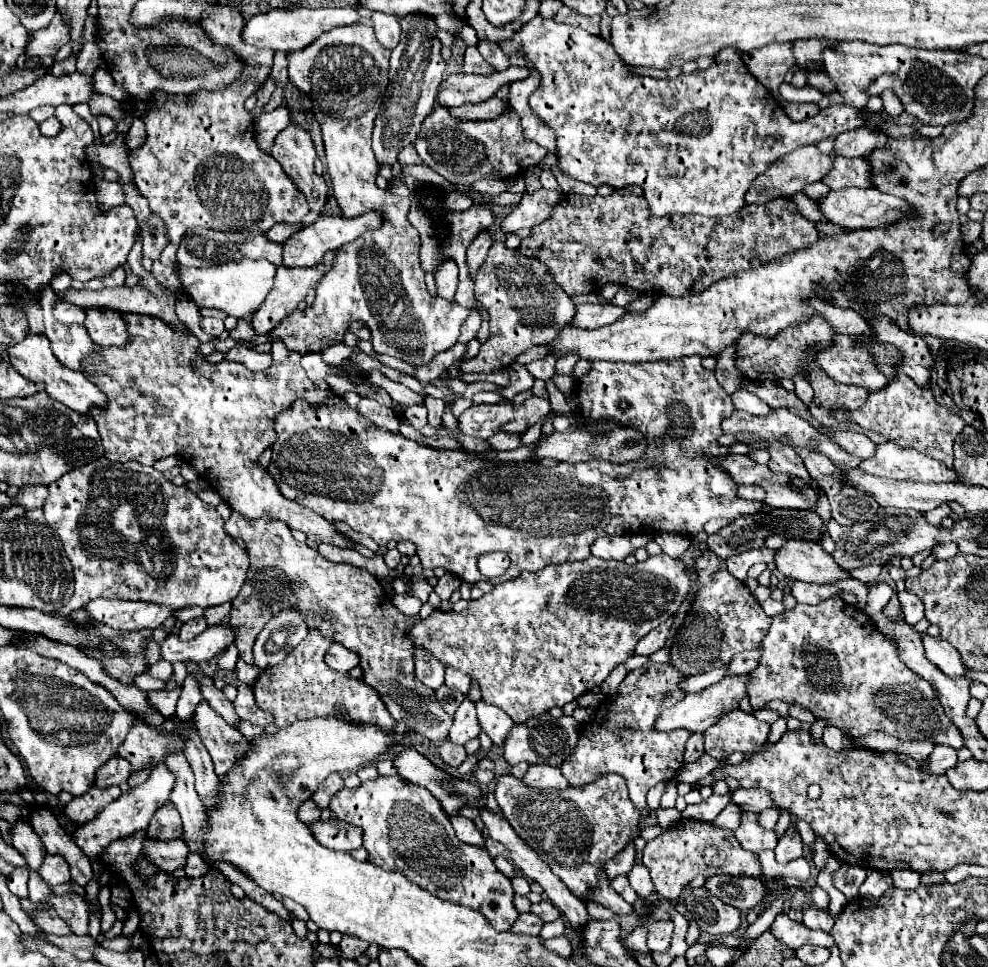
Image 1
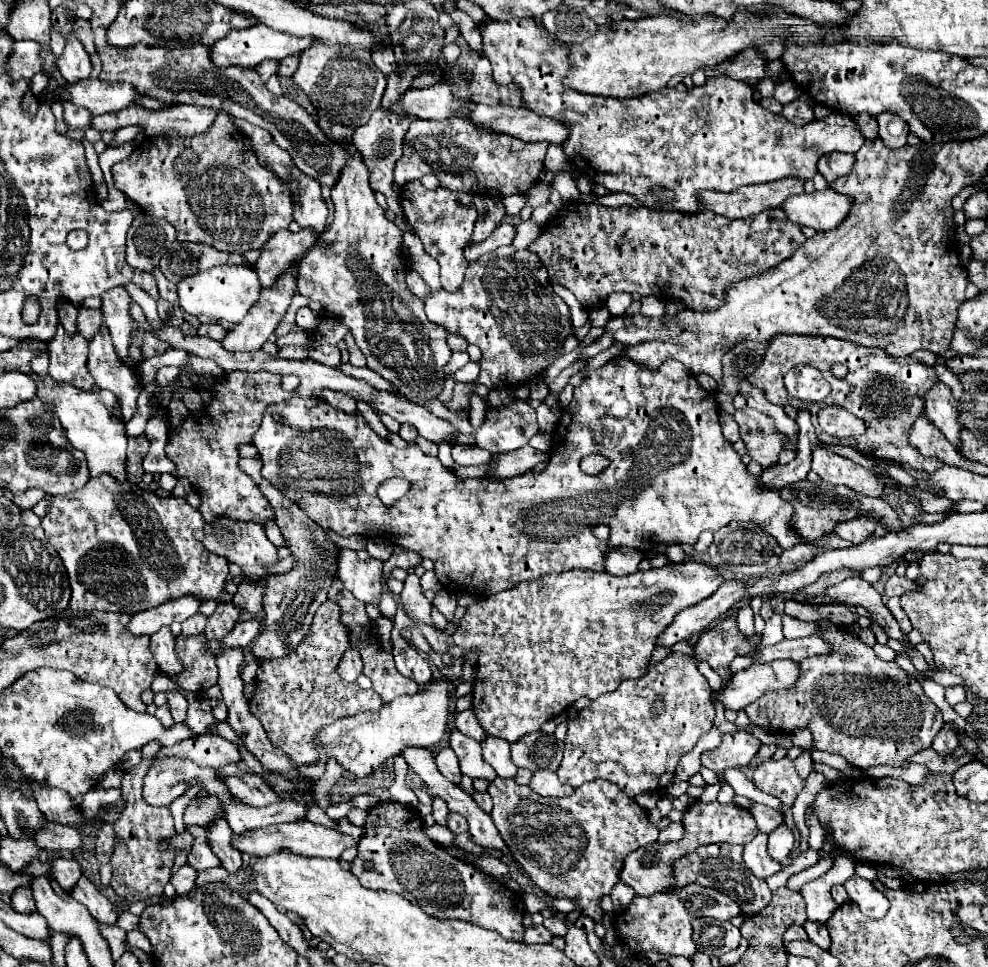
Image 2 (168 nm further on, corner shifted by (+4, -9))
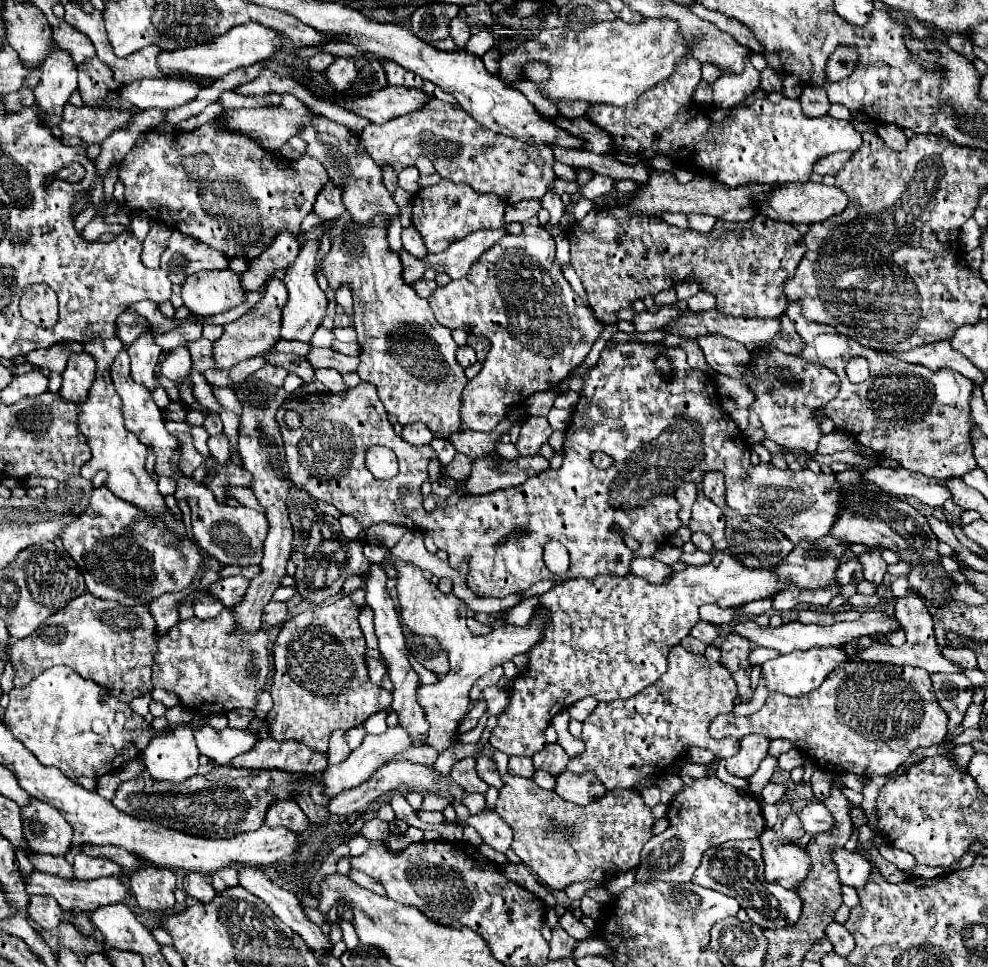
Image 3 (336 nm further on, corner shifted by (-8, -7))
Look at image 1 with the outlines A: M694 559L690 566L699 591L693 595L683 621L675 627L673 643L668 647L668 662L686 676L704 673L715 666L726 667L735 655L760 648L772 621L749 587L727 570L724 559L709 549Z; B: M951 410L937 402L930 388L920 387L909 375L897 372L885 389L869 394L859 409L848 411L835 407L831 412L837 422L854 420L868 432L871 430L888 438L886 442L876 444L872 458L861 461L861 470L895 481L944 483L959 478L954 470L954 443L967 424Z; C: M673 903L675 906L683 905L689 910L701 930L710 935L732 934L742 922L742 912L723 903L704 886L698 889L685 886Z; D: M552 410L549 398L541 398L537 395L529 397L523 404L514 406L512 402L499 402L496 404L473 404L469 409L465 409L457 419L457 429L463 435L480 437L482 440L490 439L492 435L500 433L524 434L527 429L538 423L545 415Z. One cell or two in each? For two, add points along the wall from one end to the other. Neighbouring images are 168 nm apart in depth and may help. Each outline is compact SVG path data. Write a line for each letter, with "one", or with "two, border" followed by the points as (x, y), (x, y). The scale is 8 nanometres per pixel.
A: one
B: two, border (887, 440), (891, 440), (901, 446), (916, 449), (953, 468)
C: one
D: one

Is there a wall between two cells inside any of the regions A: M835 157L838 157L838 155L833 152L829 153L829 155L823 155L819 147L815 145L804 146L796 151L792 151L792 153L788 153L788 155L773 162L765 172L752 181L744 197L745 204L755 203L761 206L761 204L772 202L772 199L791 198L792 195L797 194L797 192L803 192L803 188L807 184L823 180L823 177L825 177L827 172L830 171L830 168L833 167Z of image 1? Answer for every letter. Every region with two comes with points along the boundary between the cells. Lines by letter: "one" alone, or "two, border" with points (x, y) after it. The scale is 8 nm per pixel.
A: one

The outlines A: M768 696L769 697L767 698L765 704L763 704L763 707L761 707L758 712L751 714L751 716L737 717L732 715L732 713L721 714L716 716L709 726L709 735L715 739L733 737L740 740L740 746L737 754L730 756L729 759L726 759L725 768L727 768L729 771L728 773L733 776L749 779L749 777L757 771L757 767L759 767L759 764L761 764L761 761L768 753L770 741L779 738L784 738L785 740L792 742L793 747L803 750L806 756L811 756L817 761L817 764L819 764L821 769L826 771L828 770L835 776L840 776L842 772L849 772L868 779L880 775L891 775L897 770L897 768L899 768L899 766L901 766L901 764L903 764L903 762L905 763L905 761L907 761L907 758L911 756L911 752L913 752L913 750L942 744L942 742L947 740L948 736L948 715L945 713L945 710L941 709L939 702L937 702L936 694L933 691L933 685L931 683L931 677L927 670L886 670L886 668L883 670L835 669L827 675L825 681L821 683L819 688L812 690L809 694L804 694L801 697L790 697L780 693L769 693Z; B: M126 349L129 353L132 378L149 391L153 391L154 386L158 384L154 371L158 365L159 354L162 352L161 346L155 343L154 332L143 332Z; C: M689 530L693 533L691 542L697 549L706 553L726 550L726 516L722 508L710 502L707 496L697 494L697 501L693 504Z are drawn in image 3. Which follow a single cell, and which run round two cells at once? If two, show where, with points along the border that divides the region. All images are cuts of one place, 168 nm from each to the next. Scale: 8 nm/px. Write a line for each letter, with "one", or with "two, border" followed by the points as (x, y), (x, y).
A: two, border (740, 740), (748, 733), (755, 732), (762, 734), (769, 741)
B: one
C: two, border (693, 533), (695, 531), (702, 531), (711, 540), (714, 550)

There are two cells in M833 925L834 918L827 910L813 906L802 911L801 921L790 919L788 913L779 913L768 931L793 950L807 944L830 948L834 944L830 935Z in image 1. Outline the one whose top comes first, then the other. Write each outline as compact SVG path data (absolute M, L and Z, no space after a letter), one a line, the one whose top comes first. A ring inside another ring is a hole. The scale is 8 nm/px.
M816 906L809 907L802 911L802 923L809 929L819 930L822 932L832 932L834 925L834 918L829 915L827 910L817 908Z
M783 912L775 917L768 931L793 950L807 944L826 948L834 944L830 933L809 929L802 921L790 919L788 913Z

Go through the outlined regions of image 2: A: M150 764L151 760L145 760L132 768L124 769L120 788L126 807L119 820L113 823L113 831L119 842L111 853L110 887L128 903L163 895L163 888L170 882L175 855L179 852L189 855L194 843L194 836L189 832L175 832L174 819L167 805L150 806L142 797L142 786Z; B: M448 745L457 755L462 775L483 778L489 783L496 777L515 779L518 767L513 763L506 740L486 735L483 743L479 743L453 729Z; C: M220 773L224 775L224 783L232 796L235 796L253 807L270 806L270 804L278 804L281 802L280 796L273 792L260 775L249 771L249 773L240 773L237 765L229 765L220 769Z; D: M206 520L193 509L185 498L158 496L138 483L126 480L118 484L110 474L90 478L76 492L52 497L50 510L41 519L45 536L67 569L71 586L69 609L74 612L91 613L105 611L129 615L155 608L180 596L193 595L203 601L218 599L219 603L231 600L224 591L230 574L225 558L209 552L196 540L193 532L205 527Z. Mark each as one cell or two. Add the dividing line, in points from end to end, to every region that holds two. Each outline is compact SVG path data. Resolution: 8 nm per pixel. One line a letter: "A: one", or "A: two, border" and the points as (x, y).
A: two, border (175, 833), (159, 841), (159, 845), (162, 848), (169, 848), (175, 854)
B: two, border (482, 743), (481, 755), (497, 776)
C: one
D: one

